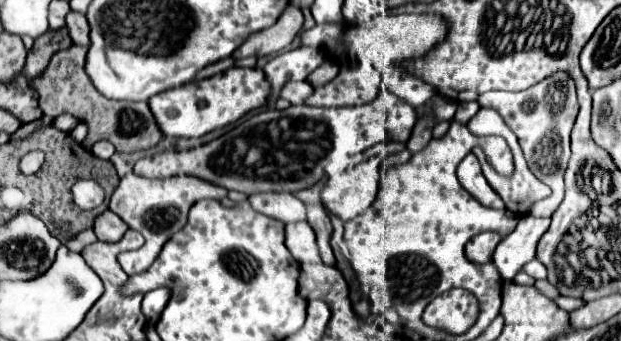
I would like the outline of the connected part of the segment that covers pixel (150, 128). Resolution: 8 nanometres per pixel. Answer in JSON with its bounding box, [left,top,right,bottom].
[30,45,162,153]

